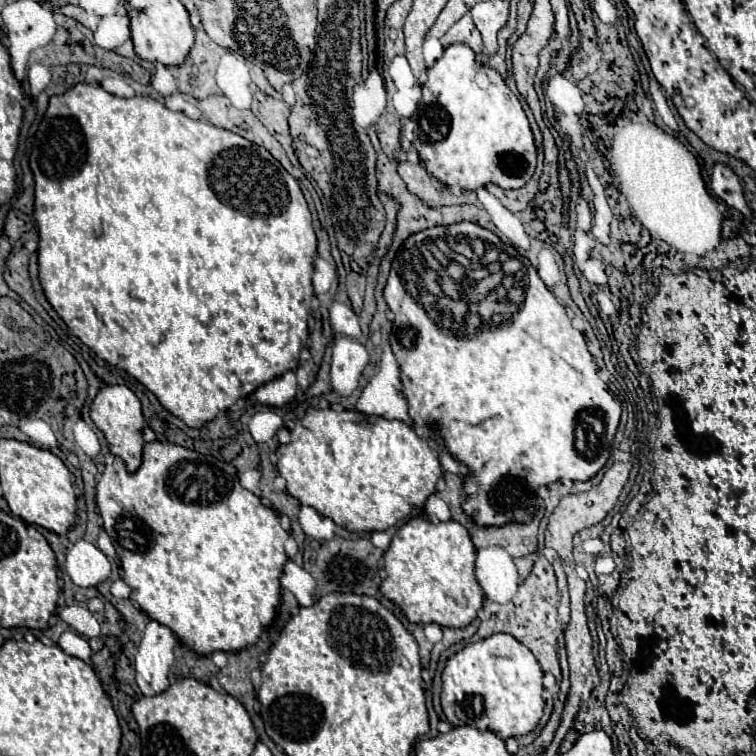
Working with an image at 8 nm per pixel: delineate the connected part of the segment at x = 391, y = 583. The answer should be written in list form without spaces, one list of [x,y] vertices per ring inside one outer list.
[[[416,516],[410,522],[406,522],[402,528],[398,528],[392,536],[392,544],[384,554],[386,578],[380,584],[380,592],[390,602],[394,602],[412,624],[434,622],[440,624],[442,628],[464,628],[476,618],[476,612],[484,604],[484,594],[474,578],[474,560],[476,560],[476,550],[464,526],[452,520],[430,524],[428,520],[422,520],[422,516]]]

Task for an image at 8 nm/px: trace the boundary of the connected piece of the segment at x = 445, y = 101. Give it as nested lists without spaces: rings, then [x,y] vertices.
[[[464,44],[448,46],[442,58],[428,68],[428,80],[422,86],[422,98],[412,120],[416,124],[412,144],[418,150],[426,172],[444,186],[458,184],[464,190],[478,190],[486,184],[496,184],[500,188],[514,190],[522,188],[534,174],[536,146],[520,100],[492,68],[478,64],[474,60],[474,52]]]

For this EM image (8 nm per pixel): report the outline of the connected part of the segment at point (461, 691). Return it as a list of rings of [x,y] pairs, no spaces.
[[[492,634],[454,654],[442,672],[442,710],[452,726],[490,730],[502,740],[522,736],[542,718],[542,668],[534,654],[510,634]]]

